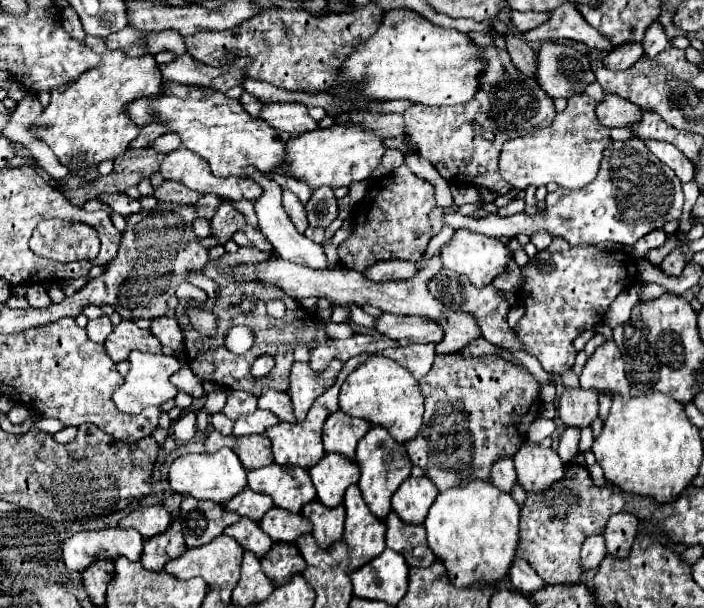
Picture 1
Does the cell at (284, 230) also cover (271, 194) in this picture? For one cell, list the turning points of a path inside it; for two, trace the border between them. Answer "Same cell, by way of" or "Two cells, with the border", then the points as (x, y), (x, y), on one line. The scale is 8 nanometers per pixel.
Same cell, by way of (271, 214)

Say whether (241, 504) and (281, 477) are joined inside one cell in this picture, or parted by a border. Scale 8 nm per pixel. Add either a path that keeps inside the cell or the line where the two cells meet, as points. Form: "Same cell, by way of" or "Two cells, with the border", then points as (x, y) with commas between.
Two cells, with the border (247, 487), (250, 487), (254, 492), (263, 492), (265, 495), (272, 497), (273, 505)

